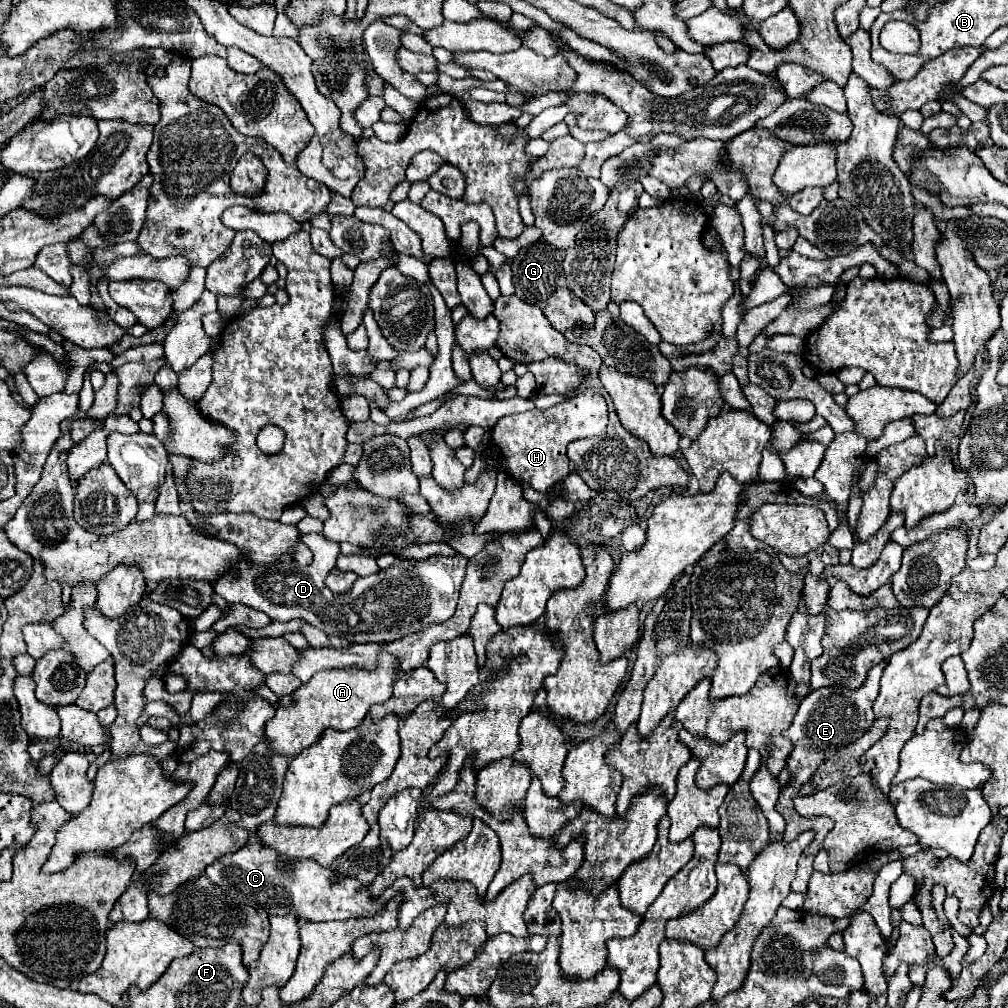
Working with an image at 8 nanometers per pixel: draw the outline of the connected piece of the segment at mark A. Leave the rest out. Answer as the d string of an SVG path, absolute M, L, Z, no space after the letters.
M379 654L379 666L373 672L367 670L323 670L317 672L307 684L303 684L295 694L295 704L289 708L277 708L277 714L269 720L265 728L265 740L269 748L289 760L299 756L301 750L317 744L321 734L327 728L333 730L351 730L357 728L367 716L369 708L375 704L383 704L391 696L395 658L391 654Z

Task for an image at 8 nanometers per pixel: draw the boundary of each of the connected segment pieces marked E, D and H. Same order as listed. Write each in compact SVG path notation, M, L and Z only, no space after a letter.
M889 658L883 664L875 664L875 668L869 670L867 680L863 682L861 688L857 690L847 690L847 688L819 688L819 690L811 690L811 694L807 698L801 700L799 712L793 718L791 728L787 728L787 732L783 732L783 736L787 740L791 740L793 744L793 752L787 758L787 770L791 772L791 780L781 788L781 796L777 800L779 814L785 816L785 832L783 832L783 842L795 840L799 834L813 830L815 832L815 842L823 845L827 832L833 828L833 820L831 818L803 818L793 810L793 798L797 796L799 788L803 782L807 782L815 770L829 760L837 750L845 748L847 744L855 742L857 738L863 736L863 732L867 732L867 728L871 728L871 724L875 722L873 716L873 702L877 698L879 692L879 678L883 676L885 668L889 664Z
M311 534L311 536L315 536L315 560L309 566L301 568L289 556L283 556L283 560L275 562L275 564L255 564L249 560L239 560L231 570L227 570L227 574L223 574L219 580L211 582L213 590L219 596L223 596L227 602L241 602L249 608L265 612L271 620L289 622L293 618L301 618L331 636L349 640L351 644L353 642L361 642L361 644L365 644L365 642L395 642L395 640L401 640L403 636L423 632L423 628L427 628L427 624L445 622L455 614L459 588L461 588L463 576L465 576L467 562L469 562L465 556L455 554L453 558L431 556L427 560L403 560L375 576L357 578L357 582L353 584L353 590L349 594L335 596L335 600L333 600L333 592L325 586L325 578L329 576L331 568L335 566L335 560L339 556L339 544L325 540L321 534Z
M585 390L575 398L551 406L549 410L529 410L523 414L511 414L497 420L491 430L491 446L499 458L503 458L503 470L517 482L529 484L537 492L547 492L555 482L563 480L569 472L567 444L579 438L599 436L607 426L607 404L595 390Z

